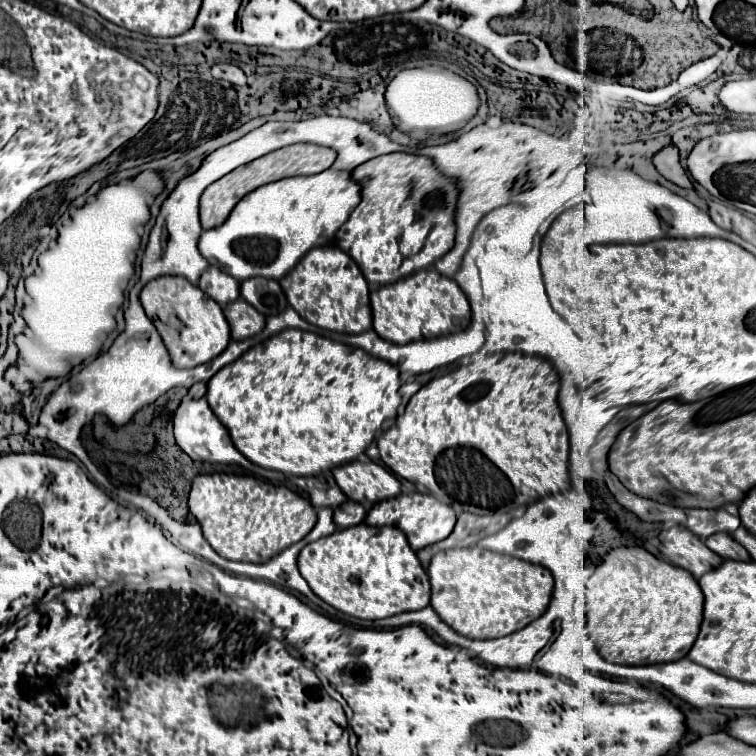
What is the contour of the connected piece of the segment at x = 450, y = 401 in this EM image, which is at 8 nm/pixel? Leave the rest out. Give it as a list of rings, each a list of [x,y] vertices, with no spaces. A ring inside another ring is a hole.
[[[519,352],[503,354],[503,356],[495,354],[495,356],[489,356],[489,358],[471,362],[467,366],[459,366],[457,370],[453,370],[445,376],[433,378],[417,394],[411,396],[411,400],[405,408],[405,414],[399,416],[395,420],[395,425],[383,432],[381,438],[377,440],[381,460],[397,476],[401,476],[409,482],[415,482],[415,484],[423,484],[435,498],[439,498],[439,502],[451,506],[455,512],[471,512],[471,514],[509,512],[509,514],[515,514],[521,508],[537,502],[539,498],[543,498],[547,494],[557,494],[557,492],[565,492],[565,490],[571,488],[571,476],[569,476],[569,468],[567,468],[569,432],[567,432],[567,426],[561,418],[561,410],[559,410],[559,404],[557,404],[557,394],[559,394],[559,376],[557,376],[555,368],[551,366],[551,362],[547,362],[541,356],[523,356]]]

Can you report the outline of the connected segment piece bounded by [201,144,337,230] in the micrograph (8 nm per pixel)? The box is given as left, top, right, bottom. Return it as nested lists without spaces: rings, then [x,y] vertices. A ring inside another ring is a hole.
[[[293,144],[293,146],[285,146],[281,150],[269,152],[261,158],[253,160],[251,164],[247,164],[239,170],[233,170],[231,174],[225,174],[223,178],[219,178],[219,182],[213,182],[211,186],[207,186],[207,190],[201,196],[201,202],[203,202],[203,230],[211,230],[211,228],[221,226],[229,218],[229,214],[237,206],[237,202],[245,194],[249,194],[251,190],[255,190],[263,184],[275,182],[275,180],[289,178],[289,176],[303,176],[303,174],[323,172],[323,170],[333,166],[335,158],[337,158],[337,154],[331,148],[323,148],[323,146],[317,146],[317,144]]]

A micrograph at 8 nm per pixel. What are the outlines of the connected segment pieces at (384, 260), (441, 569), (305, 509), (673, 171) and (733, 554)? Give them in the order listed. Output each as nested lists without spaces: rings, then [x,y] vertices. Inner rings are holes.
[[[385,154],[351,172],[363,186],[361,204],[337,232],[337,246],[351,254],[369,284],[393,284],[415,270],[429,268],[455,244],[455,212],[459,180],[437,170],[431,158],[417,154]]]
[[[479,546],[435,554],[429,566],[431,606],[455,632],[467,638],[501,638],[537,620],[549,604],[553,576],[547,568]]]
[[[199,474],[189,492],[189,510],[199,520],[213,550],[227,560],[239,562],[267,562],[305,538],[317,524],[311,502],[285,486],[267,484],[255,476]]]
[[[667,144],[663,146],[655,156],[653,156],[653,164],[659,170],[659,174],[663,174],[667,180],[671,180],[673,184],[681,186],[681,188],[691,188],[691,180],[687,176],[687,172],[681,168],[679,164],[679,150],[675,144]]]
[[[713,534],[705,540],[705,544],[719,556],[731,560],[751,560],[749,552],[731,536],[731,534]]]

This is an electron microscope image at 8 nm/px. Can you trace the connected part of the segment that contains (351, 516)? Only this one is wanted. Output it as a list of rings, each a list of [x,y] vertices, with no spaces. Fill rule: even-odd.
[[[343,502],[343,506],[337,506],[335,508],[335,514],[333,514],[333,522],[337,524],[337,528],[351,528],[351,526],[357,526],[365,520],[367,512],[361,504],[357,502]]]

